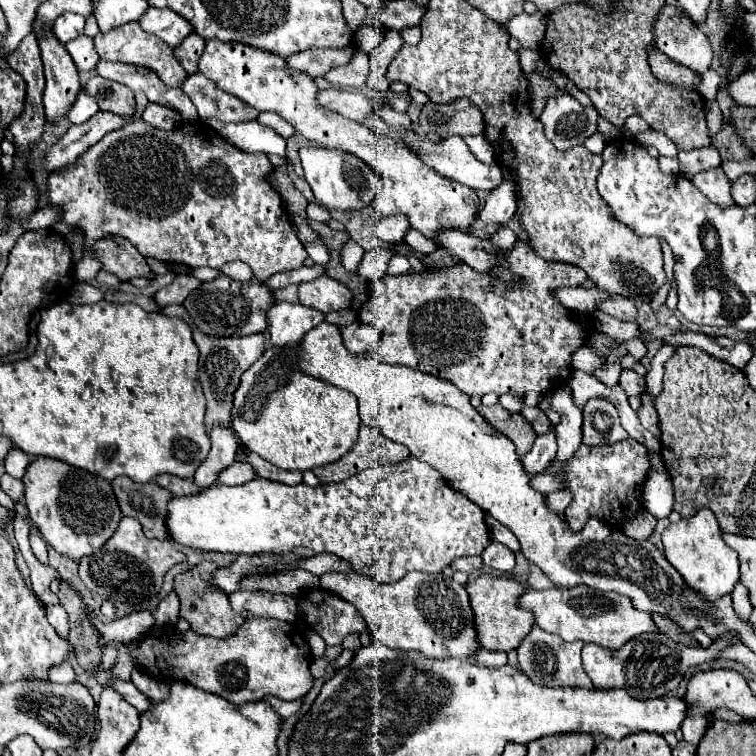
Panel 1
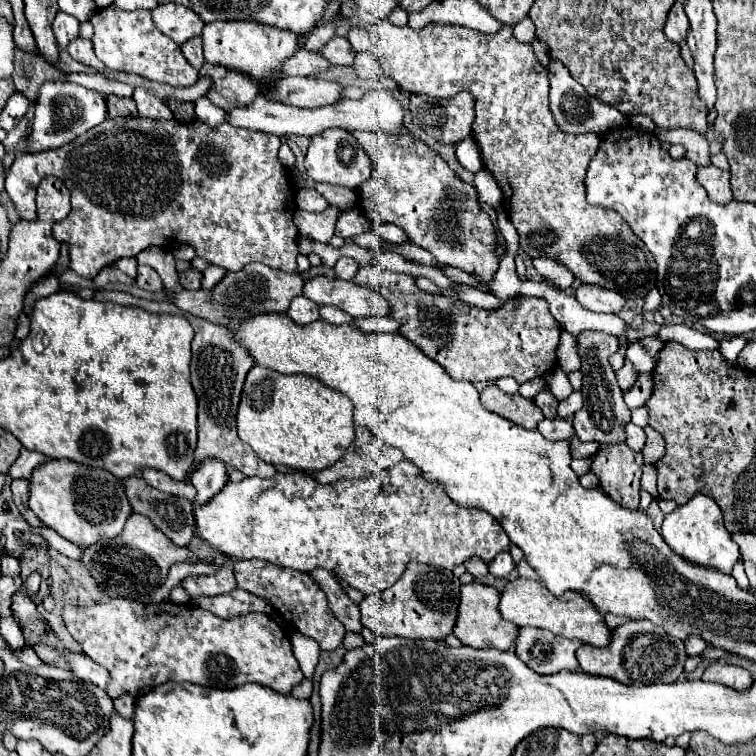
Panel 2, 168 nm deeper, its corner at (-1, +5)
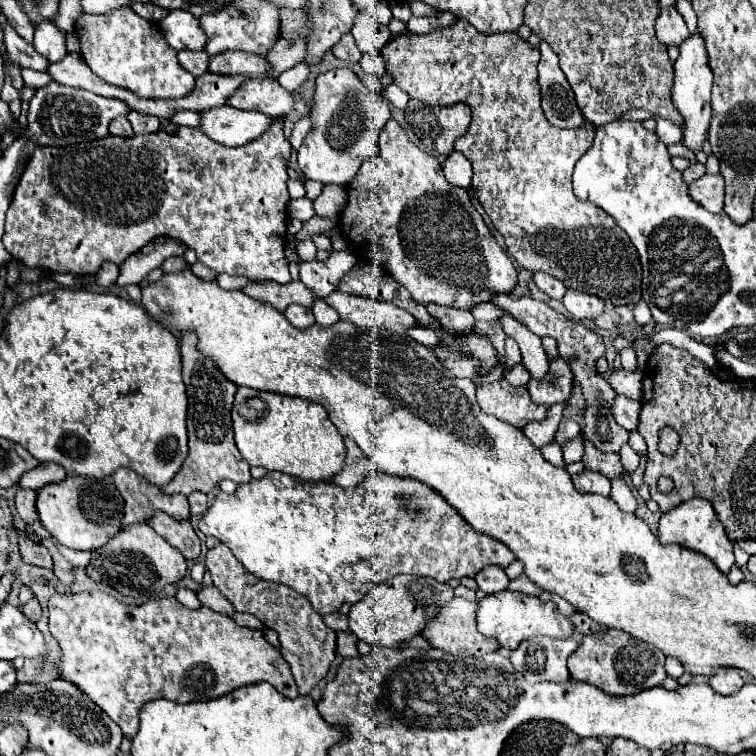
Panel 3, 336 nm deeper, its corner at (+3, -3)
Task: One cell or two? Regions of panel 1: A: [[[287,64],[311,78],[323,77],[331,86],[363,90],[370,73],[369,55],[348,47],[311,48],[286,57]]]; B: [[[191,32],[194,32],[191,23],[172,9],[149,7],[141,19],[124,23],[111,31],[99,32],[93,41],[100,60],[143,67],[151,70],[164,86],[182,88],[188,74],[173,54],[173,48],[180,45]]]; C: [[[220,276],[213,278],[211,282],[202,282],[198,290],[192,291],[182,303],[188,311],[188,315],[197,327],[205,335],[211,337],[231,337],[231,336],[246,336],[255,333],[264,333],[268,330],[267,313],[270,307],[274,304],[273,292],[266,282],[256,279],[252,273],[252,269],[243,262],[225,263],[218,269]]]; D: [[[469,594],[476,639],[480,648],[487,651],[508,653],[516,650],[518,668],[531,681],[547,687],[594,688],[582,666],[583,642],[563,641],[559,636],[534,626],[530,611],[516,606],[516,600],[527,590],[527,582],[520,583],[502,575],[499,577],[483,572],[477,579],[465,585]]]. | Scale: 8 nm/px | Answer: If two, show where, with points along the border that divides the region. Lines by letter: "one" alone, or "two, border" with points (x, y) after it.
A: two, border (356, 50), (346, 64), (335, 66), (322, 76)
B: two, border (139, 20), (139, 25), (144, 30), (158, 36), (172, 48)
C: two, border (220, 275), (228, 275), (243, 281), (253, 277)
D: two, border (534, 626), (524, 637), (516, 649)

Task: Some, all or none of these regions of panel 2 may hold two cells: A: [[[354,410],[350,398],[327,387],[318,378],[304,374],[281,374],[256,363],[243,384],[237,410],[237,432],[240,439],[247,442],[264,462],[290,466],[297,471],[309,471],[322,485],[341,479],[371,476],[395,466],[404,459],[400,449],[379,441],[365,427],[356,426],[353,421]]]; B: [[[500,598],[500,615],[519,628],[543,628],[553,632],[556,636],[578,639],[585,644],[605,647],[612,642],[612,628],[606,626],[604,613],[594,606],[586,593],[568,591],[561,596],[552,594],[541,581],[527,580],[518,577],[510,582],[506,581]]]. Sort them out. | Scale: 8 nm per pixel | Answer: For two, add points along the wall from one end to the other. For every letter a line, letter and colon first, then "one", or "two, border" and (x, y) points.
A: two, border (356, 426), (354, 428), (354, 439), (338, 459), (321, 470), (313, 470), (311, 472)
B: one

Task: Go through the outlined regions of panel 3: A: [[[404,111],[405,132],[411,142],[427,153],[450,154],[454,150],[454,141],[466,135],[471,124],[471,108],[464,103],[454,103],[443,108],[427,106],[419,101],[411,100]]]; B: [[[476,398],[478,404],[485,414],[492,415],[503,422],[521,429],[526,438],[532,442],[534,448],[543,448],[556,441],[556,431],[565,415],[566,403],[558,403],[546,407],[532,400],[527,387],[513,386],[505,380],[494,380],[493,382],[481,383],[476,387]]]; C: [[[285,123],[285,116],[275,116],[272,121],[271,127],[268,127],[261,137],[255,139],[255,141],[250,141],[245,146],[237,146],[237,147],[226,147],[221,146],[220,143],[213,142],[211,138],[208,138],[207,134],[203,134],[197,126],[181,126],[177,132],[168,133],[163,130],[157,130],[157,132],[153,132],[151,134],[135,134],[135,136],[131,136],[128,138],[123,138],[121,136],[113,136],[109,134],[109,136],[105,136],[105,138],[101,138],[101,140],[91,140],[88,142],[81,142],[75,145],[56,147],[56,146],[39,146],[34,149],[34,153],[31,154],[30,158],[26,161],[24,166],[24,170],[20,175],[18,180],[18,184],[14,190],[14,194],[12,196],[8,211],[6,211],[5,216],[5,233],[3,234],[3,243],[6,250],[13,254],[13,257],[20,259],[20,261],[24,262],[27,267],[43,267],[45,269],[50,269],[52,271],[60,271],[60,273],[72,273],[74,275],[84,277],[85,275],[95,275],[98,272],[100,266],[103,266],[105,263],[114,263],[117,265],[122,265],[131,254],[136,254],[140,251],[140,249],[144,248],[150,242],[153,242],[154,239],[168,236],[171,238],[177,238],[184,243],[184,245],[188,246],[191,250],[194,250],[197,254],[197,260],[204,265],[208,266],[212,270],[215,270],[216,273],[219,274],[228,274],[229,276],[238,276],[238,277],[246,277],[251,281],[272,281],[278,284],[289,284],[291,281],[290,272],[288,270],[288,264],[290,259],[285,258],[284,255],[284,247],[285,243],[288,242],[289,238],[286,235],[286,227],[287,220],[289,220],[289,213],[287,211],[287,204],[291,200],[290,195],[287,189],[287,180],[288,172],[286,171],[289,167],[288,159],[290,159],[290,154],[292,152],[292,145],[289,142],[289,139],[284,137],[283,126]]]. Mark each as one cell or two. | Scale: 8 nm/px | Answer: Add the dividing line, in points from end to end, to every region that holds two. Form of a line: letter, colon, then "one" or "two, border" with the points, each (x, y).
A: one
B: two, border (548, 407), (543, 419), (529, 421), (520, 428)
C: one

